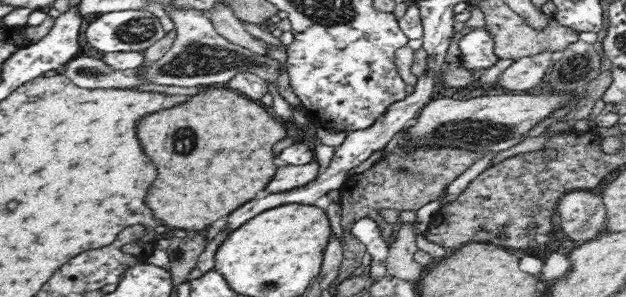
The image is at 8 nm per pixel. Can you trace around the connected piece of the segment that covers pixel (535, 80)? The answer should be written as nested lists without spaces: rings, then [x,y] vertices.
[[[543,52],[533,57],[525,56],[521,60],[513,61],[496,83],[511,91],[531,89],[543,81],[554,57],[556,56],[551,52]]]

